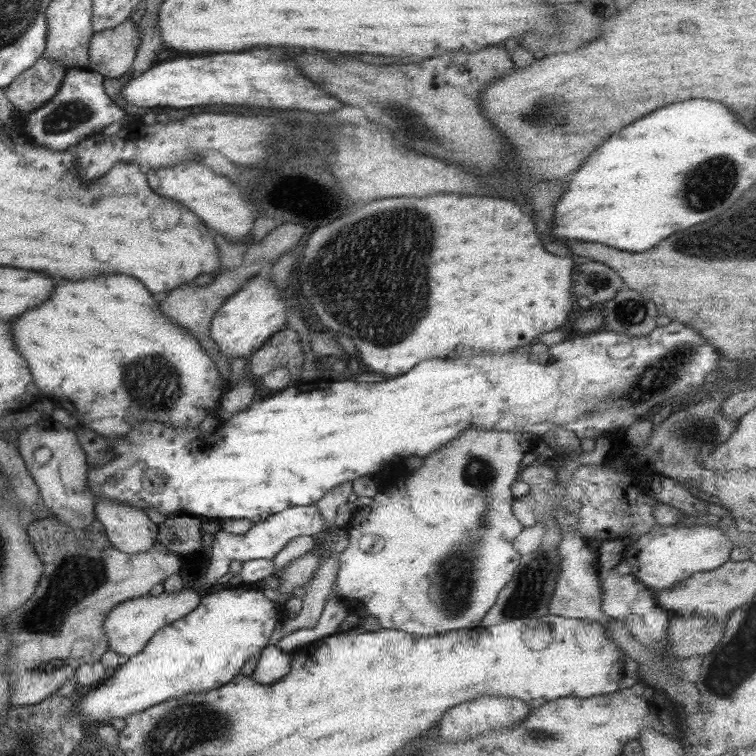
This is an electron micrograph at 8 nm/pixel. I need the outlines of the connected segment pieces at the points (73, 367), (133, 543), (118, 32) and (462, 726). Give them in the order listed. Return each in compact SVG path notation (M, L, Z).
M105 276L105 278L93 278L93 280L81 280L81 282L65 282L59 284L53 292L53 296L41 304L35 310L25 312L15 324L13 324L13 340L15 346L19 350L19 354L23 358L27 358L27 366L31 370L33 382L37 386L41 397L52 399L59 408L67 410L76 420L79 426L90 428L99 433L104 438L113 438L117 436L126 436L129 426L132 422L161 422L167 426L175 426L175 428L196 428L203 418L207 416L217 416L220 408L220 398L227 391L227 382L217 373L215 364L205 354L205 350L199 344L199 341L193 338L186 328L180 327L167 316L163 316L157 308L157 302L151 298L151 294L143 288L143 284L139 284L133 278L125 278L125 276Z
M97 500L94 502L94 515L106 532L108 541L115 546L115 550L125 554L147 552L151 543L157 539L157 527L146 514L135 507L123 506L111 500Z
M129 18L114 28L95 32L88 44L88 71L104 78L117 78L130 67L141 44L139 30Z
M481 698L481 700L473 700L473 702L465 702L459 704L457 708L447 710L447 714L441 718L441 722L437 724L437 732L443 738L446 744L457 744L458 742L467 742L470 738L475 738L484 732L496 730L496 728L509 728L518 724L527 718L529 708L523 706L523 702L519 700L497 700L497 698Z

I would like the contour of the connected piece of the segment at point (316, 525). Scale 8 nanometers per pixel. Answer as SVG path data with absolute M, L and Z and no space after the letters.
M309 505L289 507L282 512L277 512L265 521L252 524L252 527L245 534L234 535L219 530L213 534L211 549L207 557L208 562L205 562L198 574L188 577L188 586L197 592L215 584L218 578L228 572L230 561L233 560L239 560L241 563L255 559L272 560L291 538L295 538L295 536L312 537L325 525L325 521L317 513L317 508Z

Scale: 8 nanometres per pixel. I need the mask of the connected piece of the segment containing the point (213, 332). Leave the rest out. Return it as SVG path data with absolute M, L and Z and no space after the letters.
M259 275L247 279L239 290L227 297L214 312L210 321L210 337L218 349L229 358L249 356L257 350L274 332L281 330L287 320L287 304L273 281Z

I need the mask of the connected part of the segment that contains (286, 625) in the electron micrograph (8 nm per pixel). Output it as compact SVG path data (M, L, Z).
M323 555L302 599L302 607L292 621L277 622L270 632L267 645L274 645L280 638L299 629L317 626L325 601L335 592L339 561L335 555Z

